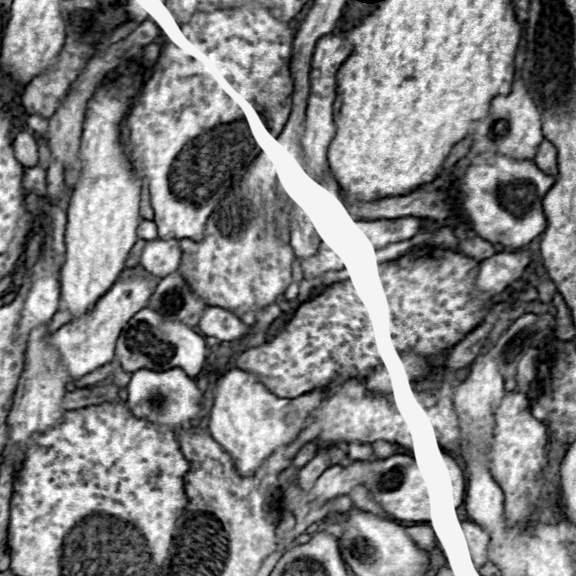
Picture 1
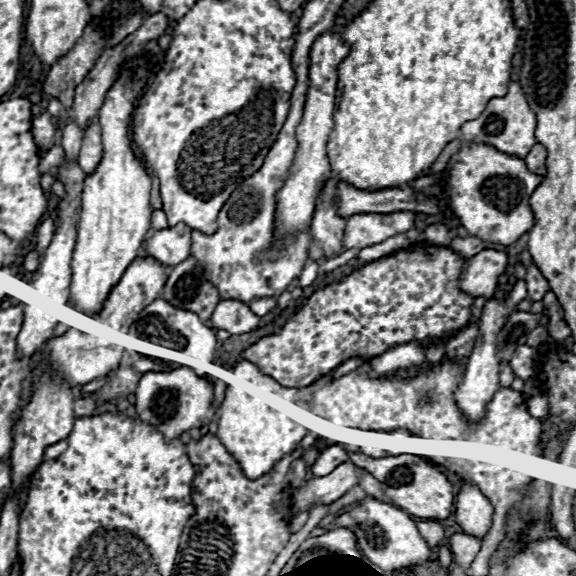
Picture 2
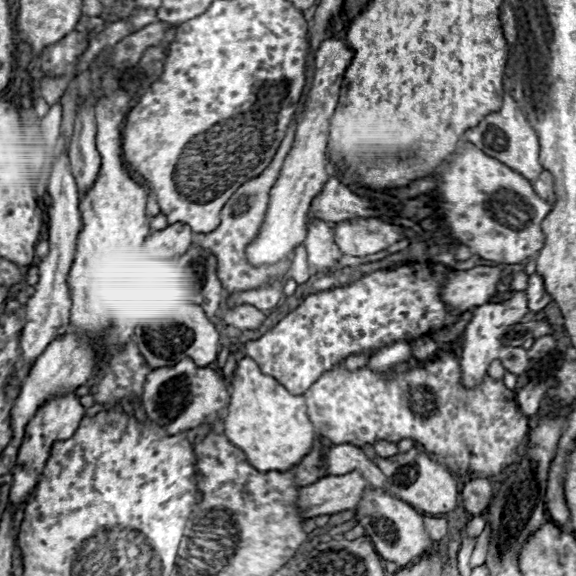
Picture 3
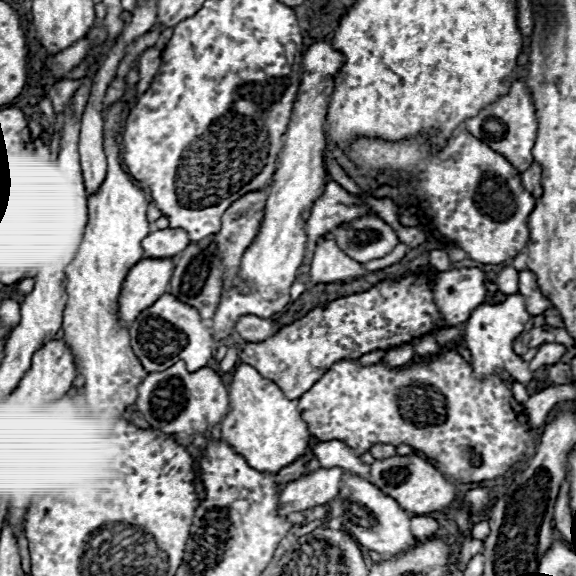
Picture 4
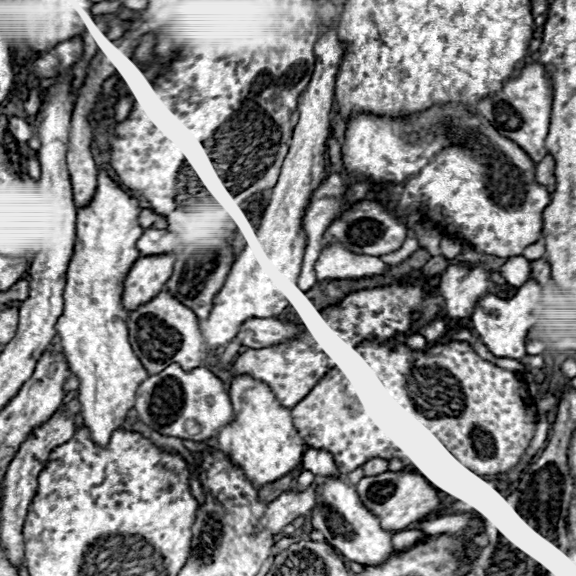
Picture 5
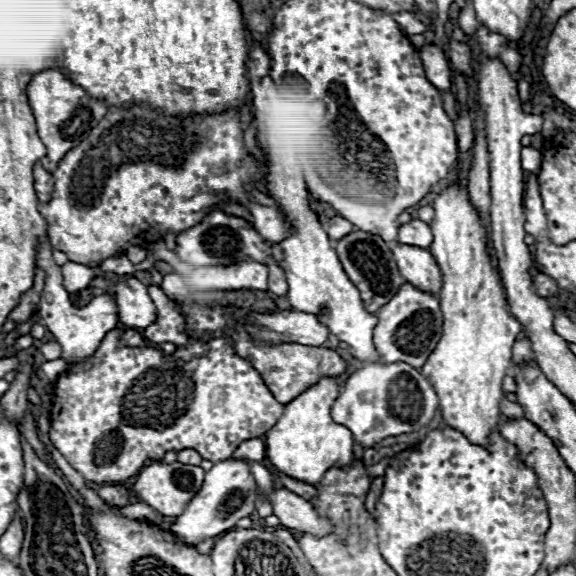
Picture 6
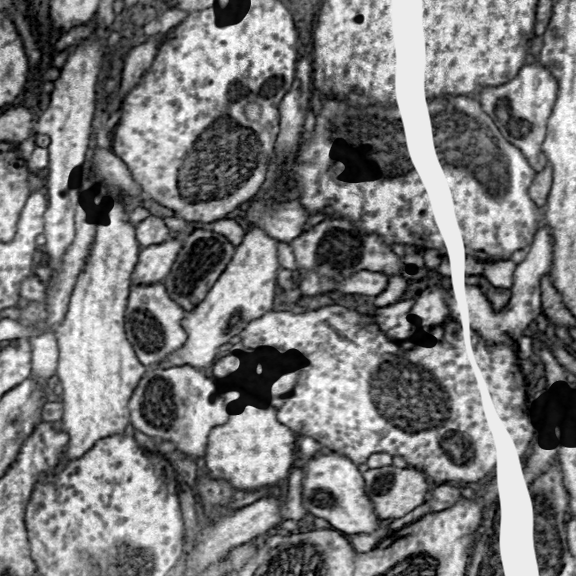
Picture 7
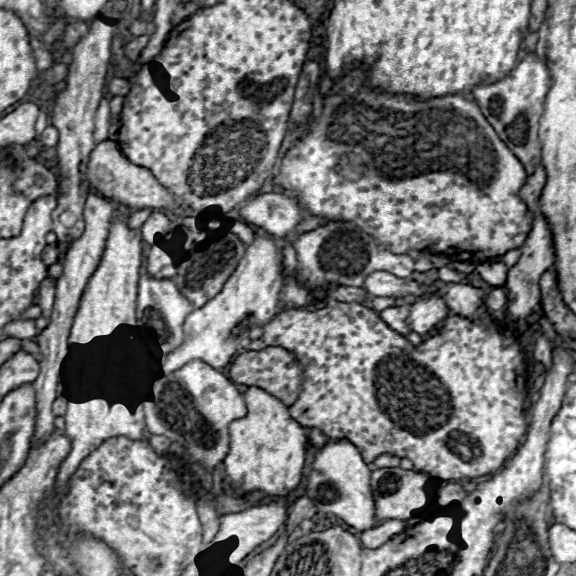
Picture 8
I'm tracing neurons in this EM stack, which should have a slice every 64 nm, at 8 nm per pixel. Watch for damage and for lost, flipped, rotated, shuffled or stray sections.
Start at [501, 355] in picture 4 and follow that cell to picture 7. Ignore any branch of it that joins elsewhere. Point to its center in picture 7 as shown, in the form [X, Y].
[524, 307]

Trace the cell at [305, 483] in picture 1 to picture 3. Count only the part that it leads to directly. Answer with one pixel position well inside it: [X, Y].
[346, 458]

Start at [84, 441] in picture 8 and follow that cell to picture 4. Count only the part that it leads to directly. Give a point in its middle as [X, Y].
[110, 245]

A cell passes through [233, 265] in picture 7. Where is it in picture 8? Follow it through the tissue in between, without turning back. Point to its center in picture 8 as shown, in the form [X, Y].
[250, 297]

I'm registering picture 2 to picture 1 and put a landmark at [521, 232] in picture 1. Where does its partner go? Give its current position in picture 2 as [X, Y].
[509, 229]

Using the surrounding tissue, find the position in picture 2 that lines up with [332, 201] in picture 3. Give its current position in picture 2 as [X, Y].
[339, 198]

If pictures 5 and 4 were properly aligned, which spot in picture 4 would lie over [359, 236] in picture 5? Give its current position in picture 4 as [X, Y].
[354, 243]

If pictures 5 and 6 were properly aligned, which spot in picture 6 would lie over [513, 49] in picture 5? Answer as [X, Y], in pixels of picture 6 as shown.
[71, 60]

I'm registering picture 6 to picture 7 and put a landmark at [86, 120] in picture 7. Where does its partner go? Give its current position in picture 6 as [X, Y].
[483, 119]

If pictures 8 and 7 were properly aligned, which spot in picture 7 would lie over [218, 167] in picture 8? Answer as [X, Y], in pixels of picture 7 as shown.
[214, 168]

